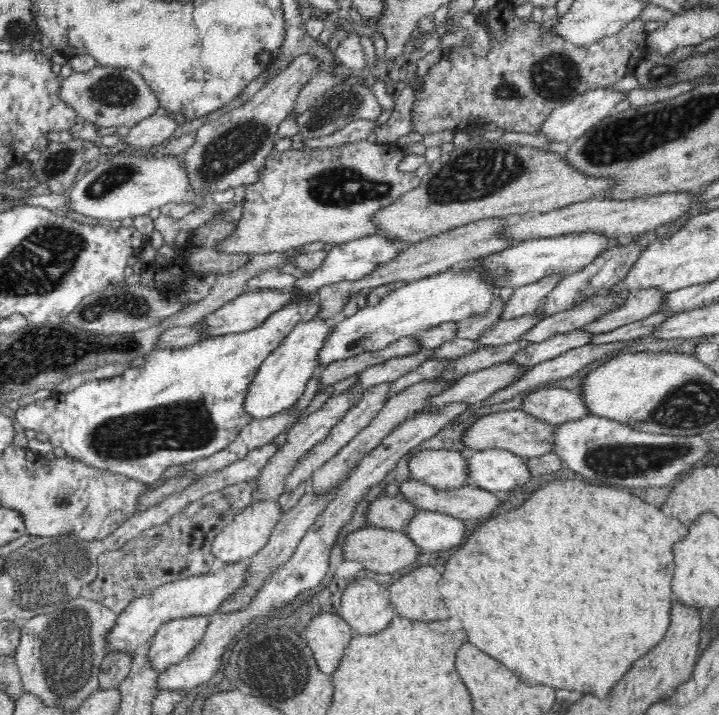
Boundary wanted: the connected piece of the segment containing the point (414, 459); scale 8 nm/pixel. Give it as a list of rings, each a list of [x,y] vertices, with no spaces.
[[[422,450],[406,458],[410,478],[434,488],[453,489],[466,484],[467,453],[452,450]]]

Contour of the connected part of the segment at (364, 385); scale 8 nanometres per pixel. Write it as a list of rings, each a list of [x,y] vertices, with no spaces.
[[[426,348],[426,350],[421,349],[414,356],[386,360],[382,364],[368,367],[359,374],[360,380],[356,383],[356,386],[361,386],[363,392],[366,392],[366,390],[370,390],[372,386],[378,386],[378,384],[392,384],[414,368],[421,366],[426,360],[431,359],[434,354],[435,350]]]

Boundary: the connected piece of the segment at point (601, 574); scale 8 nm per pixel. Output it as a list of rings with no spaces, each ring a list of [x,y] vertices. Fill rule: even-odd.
[[[581,477],[572,480],[556,479],[550,482],[546,480],[517,508],[508,510],[508,512],[500,512],[494,518],[488,518],[486,523],[476,527],[447,560],[444,573],[441,574],[439,593],[444,598],[446,606],[450,608],[451,616],[447,620],[433,622],[450,620],[450,624],[464,624],[468,642],[478,646],[488,656],[500,660],[508,670],[512,670],[514,674],[518,674],[518,678],[526,682],[582,682],[574,686],[572,684],[548,684],[548,686],[580,690],[580,692],[596,694],[602,698],[624,676],[624,672],[628,672],[632,662],[642,658],[666,634],[666,628],[670,624],[670,596],[672,596],[670,578],[672,578],[675,567],[673,544],[688,534],[689,527],[682,524],[676,517],[666,516],[661,509],[646,503],[637,491],[632,490],[628,494],[628,490],[620,490],[620,487],[610,488],[610,485],[598,486],[598,484],[586,484],[586,482],[588,480]],[[648,608],[656,612],[654,614],[658,616],[656,620],[668,620],[668,622],[642,622],[646,620],[646,616],[650,616],[646,612]]]

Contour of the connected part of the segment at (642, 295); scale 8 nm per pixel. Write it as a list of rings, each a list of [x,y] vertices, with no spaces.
[[[656,287],[630,291],[624,297],[622,306],[602,315],[590,325],[584,326],[583,330],[591,332],[591,336],[596,336],[596,334],[606,334],[620,326],[647,318],[660,310],[666,294],[666,291],[656,289]]]

